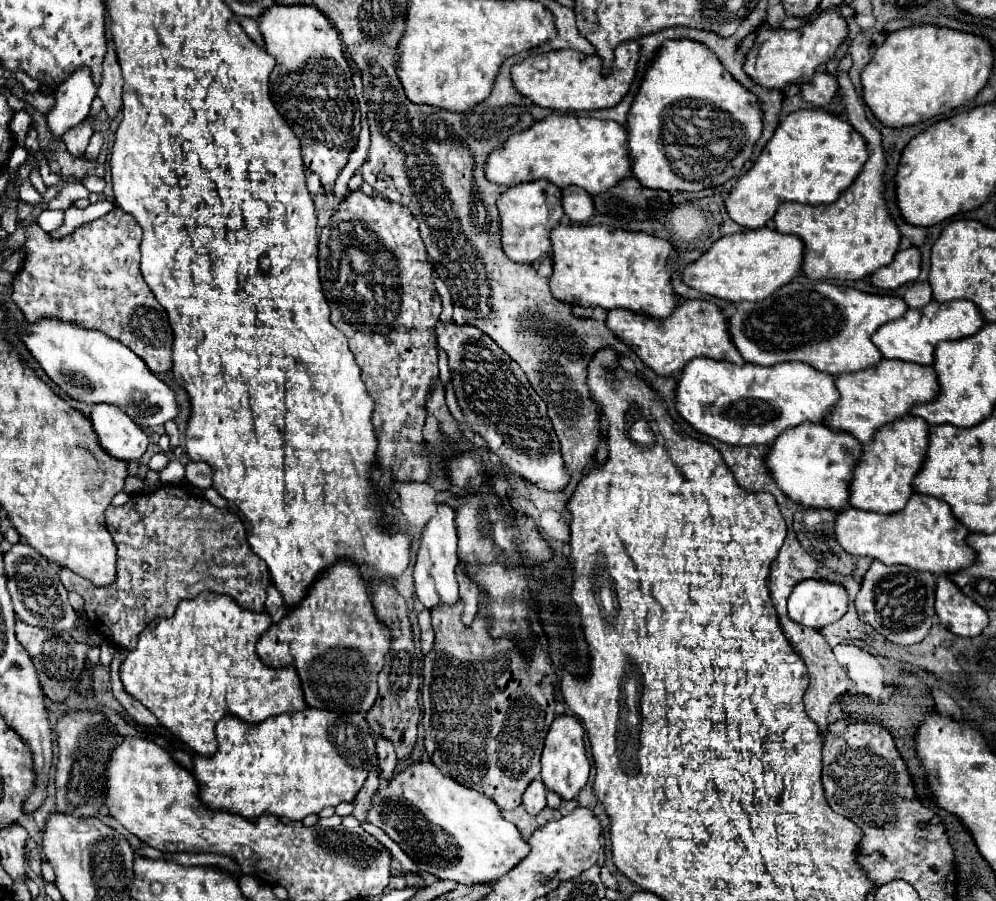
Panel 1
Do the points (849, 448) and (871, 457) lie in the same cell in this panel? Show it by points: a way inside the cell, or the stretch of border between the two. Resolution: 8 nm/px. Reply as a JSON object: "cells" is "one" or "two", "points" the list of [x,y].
{"cells":"two","points":[[850,506],[849,481],[851,481],[851,477],[853,476],[853,469],[855,468],[857,461],[860,459],[862,453],[862,444]]}

